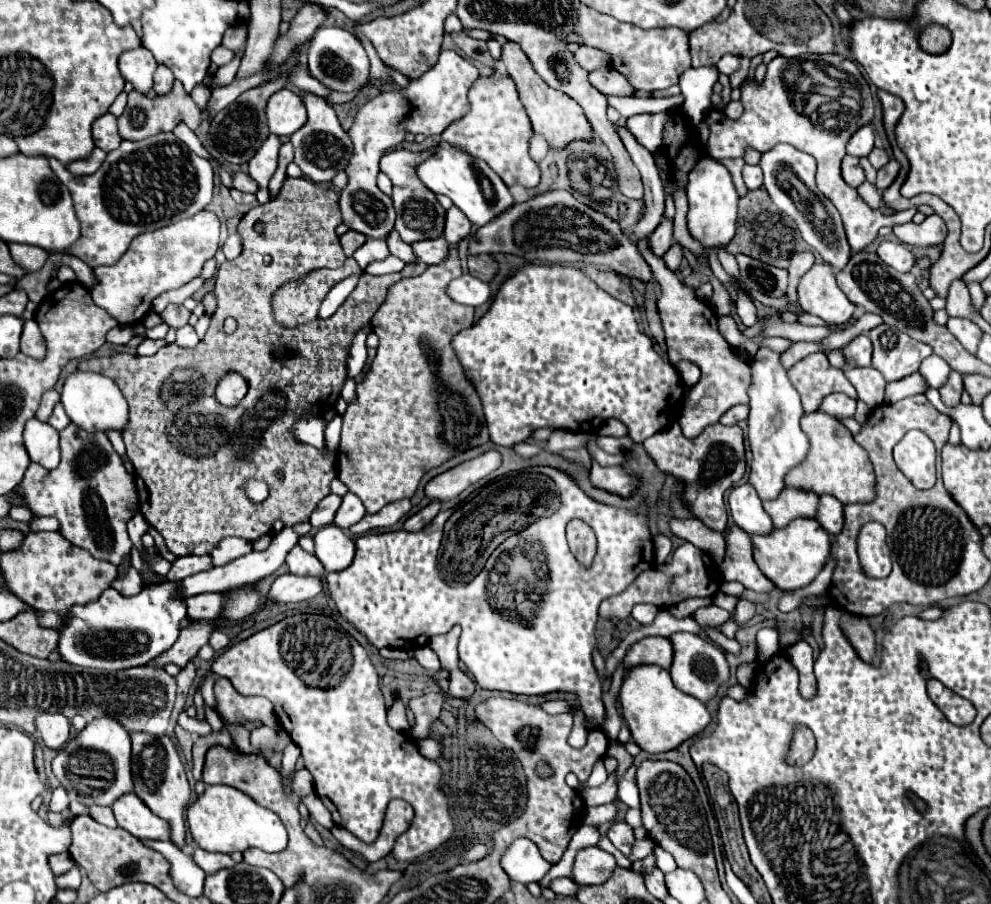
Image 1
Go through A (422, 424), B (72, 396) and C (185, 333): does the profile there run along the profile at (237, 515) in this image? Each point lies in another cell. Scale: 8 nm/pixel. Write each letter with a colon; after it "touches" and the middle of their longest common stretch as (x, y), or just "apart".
A: touches (391, 286)
B: touches (118, 389)
C: touches (187, 346)

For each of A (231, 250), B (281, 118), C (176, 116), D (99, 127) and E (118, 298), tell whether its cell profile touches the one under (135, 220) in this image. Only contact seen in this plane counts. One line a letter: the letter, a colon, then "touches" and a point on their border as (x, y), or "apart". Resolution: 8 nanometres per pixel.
A: apart
B: apart
C: touches (146, 137)
D: touches (116, 148)
E: touches (148, 232)

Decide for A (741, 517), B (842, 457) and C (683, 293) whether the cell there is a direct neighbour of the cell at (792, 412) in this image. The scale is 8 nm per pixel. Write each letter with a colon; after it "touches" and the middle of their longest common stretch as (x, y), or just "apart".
A: touches (755, 490)
B: touches (805, 453)
C: touches (749, 383)

